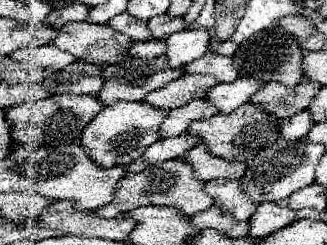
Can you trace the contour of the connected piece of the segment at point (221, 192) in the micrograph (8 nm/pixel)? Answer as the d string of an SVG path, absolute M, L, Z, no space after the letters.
M208 180L204 190L214 198L214 206L232 216L236 222L246 222L254 214L256 204L242 192L240 182L236 180Z

